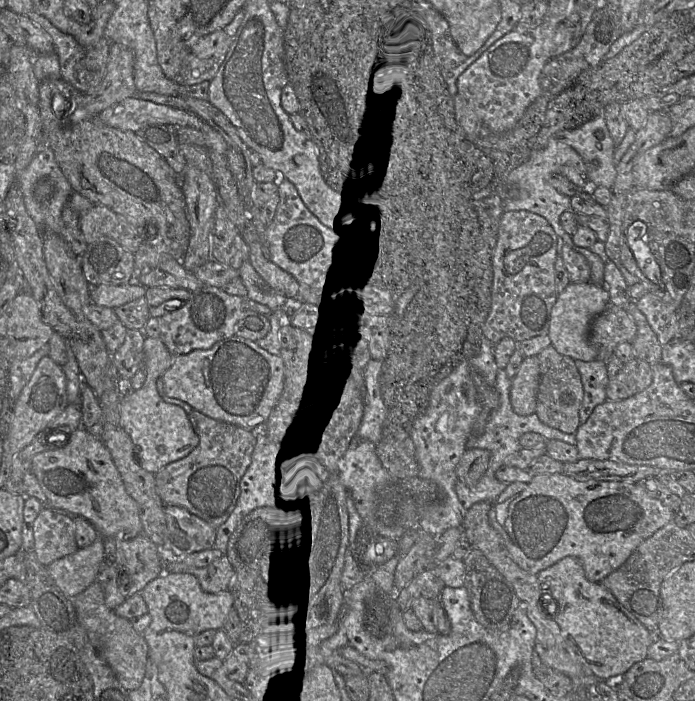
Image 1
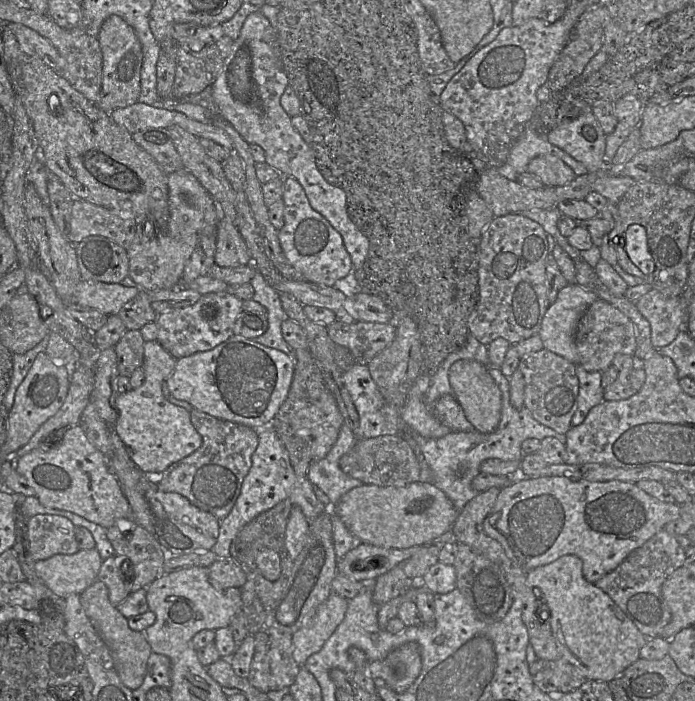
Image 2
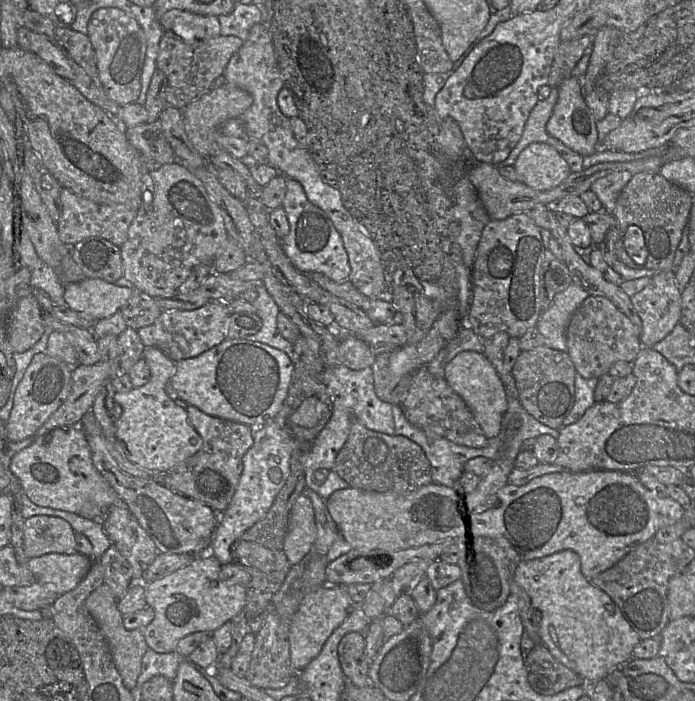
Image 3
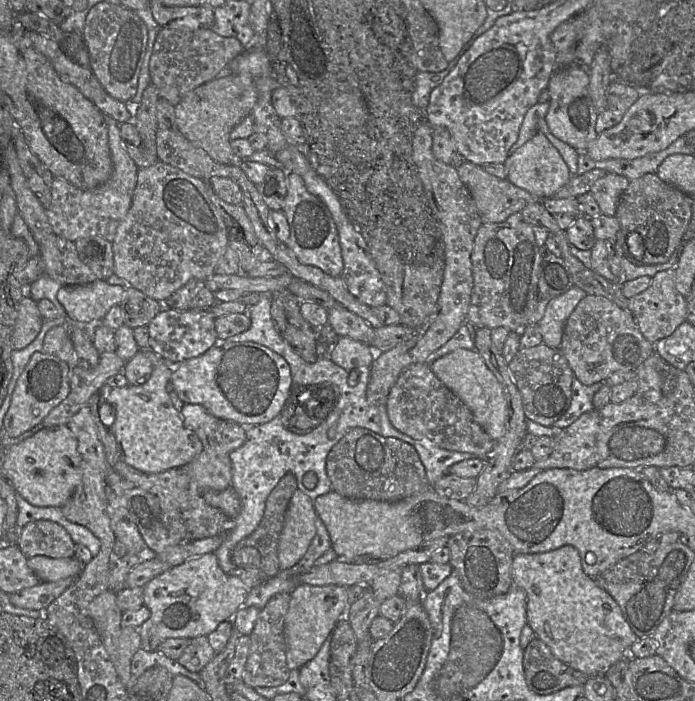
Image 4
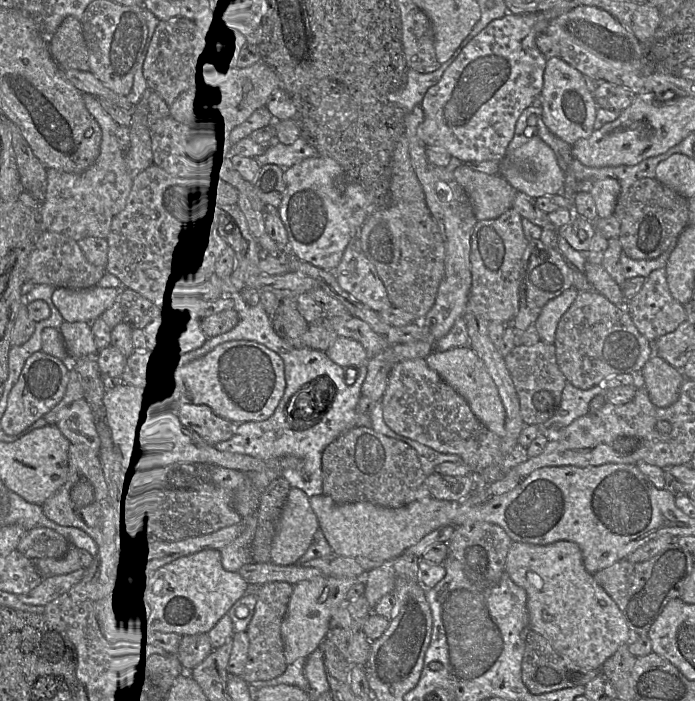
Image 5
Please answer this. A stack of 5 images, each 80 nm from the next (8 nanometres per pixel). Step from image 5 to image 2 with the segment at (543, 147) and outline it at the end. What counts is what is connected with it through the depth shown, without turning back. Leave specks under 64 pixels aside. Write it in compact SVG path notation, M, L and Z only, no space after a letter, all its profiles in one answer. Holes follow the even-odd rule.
M552 155L533 158L527 172L536 176L545 187L560 187L570 183L576 175L561 159Z

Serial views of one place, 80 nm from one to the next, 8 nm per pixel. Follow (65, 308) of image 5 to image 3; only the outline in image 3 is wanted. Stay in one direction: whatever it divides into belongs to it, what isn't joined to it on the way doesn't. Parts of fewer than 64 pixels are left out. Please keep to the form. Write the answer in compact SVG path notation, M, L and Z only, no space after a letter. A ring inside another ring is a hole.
M85 278L65 284L64 300L74 311L103 319L119 311L131 294L132 288L117 286L99 278Z

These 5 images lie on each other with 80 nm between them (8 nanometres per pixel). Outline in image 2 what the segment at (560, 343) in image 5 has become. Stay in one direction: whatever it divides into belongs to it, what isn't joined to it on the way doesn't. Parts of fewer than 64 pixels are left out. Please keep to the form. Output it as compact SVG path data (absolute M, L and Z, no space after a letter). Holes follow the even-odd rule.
M597 299L587 308L577 324L575 345L579 366L588 372L603 372L612 365L617 354L634 356L636 329L632 321L620 310L605 300Z

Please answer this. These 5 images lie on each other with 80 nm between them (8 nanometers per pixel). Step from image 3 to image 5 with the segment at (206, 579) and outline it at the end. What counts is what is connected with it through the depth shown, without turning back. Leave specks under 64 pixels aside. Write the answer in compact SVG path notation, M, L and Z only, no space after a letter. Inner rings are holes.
M208 549L178 558L151 571L142 571L144 614L136 624L143 633L207 634L243 597L248 583L238 572L226 571L219 550Z

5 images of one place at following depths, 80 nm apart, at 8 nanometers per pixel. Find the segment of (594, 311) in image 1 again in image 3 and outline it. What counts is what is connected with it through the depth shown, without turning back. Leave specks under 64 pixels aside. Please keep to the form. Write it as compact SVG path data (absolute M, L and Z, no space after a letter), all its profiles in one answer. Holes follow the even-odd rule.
M573 284L554 296L551 306L541 314L535 326L544 339L544 346L567 352L566 331L569 322L588 297L586 291Z

